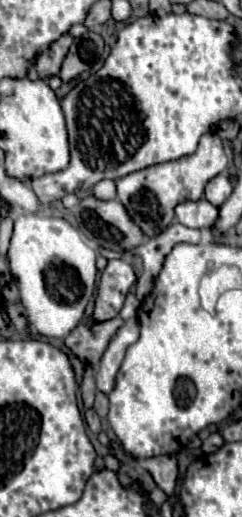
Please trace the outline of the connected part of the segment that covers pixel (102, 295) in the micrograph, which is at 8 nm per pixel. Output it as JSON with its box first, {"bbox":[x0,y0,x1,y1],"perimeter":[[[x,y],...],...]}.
{"bbox":[92,260,136,322],"perimeter":[[[108,260],[108,266],[100,276],[92,322],[106,322],[116,318],[134,282],[136,274],[126,260]]]}

